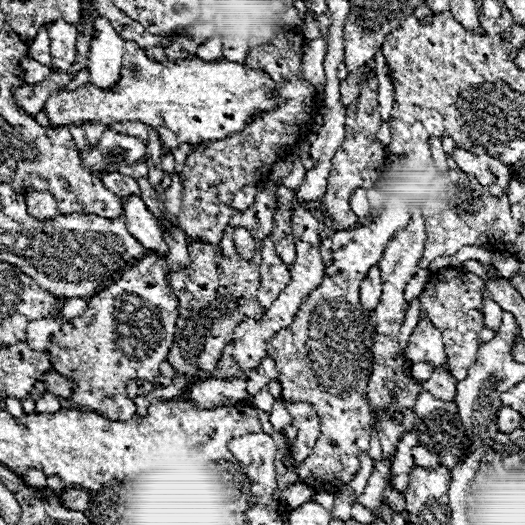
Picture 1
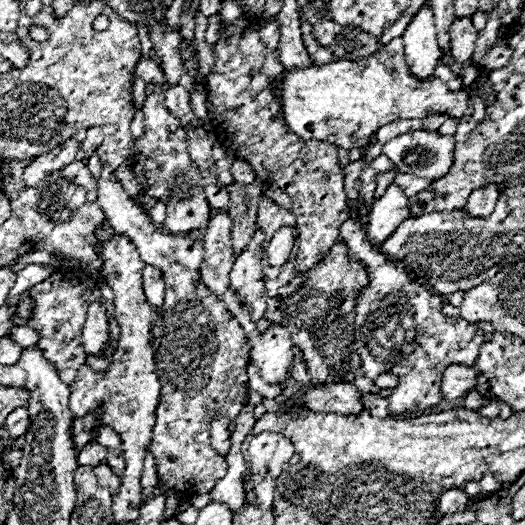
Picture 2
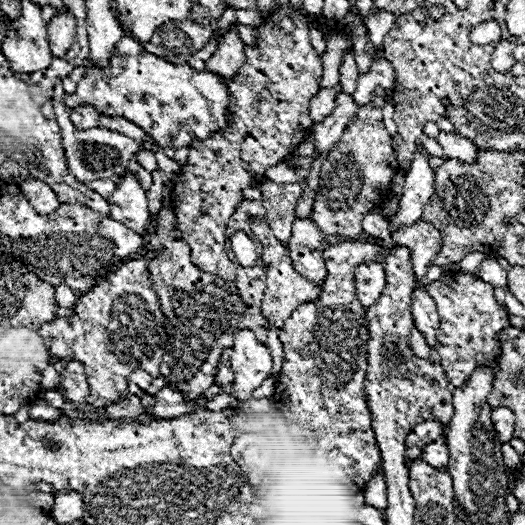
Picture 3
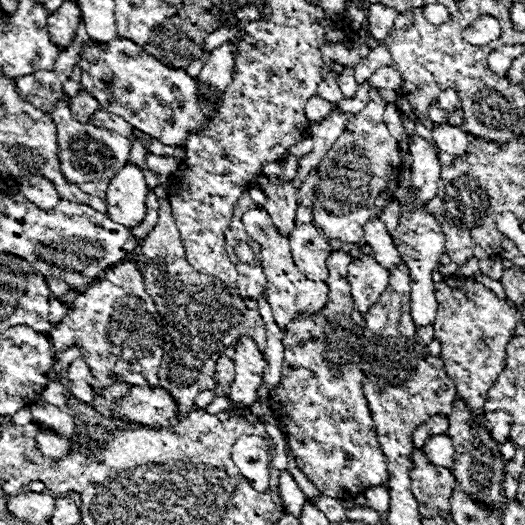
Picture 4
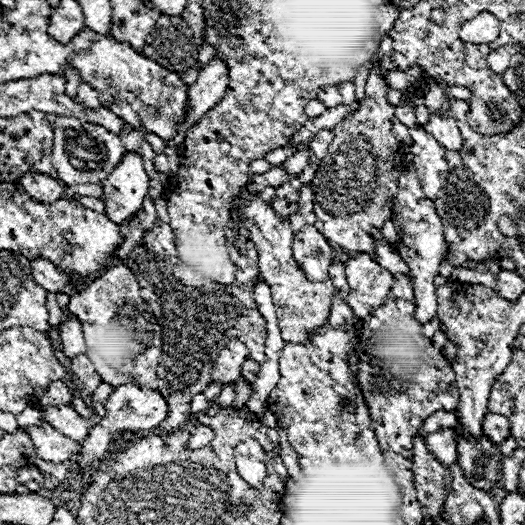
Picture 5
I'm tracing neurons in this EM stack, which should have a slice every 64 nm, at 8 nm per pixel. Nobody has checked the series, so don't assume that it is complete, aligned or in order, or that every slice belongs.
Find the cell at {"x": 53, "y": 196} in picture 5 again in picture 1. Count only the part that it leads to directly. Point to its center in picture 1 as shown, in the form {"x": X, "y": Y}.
{"x": 41, "y": 205}

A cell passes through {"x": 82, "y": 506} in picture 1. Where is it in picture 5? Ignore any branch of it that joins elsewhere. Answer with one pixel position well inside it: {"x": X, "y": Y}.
{"x": 64, "y": 524}

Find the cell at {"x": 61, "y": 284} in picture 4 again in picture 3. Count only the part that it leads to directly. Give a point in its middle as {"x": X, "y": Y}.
{"x": 66, "y": 298}

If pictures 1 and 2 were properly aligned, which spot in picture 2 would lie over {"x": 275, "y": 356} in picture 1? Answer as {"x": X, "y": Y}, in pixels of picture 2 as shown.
{"x": 249, "y": 356}

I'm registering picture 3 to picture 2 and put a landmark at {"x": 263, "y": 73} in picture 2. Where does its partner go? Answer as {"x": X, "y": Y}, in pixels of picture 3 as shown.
{"x": 261, "y": 73}

